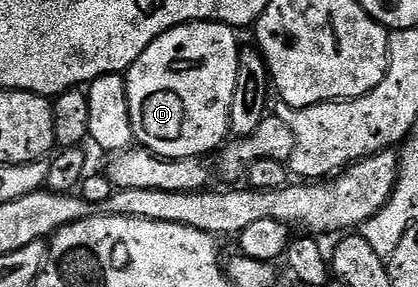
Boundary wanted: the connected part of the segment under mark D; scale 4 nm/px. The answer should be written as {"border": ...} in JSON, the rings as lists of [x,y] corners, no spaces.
{"border":[[[196,21],[194,23],[183,23],[180,27],[169,29],[161,37],[157,37],[133,61],[133,65],[125,72],[127,80],[127,96],[129,97],[129,117],[133,121],[133,133],[138,146],[147,147],[153,154],[161,156],[162,159],[188,159],[189,157],[207,157],[210,151],[218,152],[224,146],[229,135],[231,122],[229,121],[229,105],[233,105],[233,88],[237,86],[237,65],[239,64],[239,53],[241,44],[237,36],[236,28],[228,27],[225,23],[213,23],[210,21]]]}

